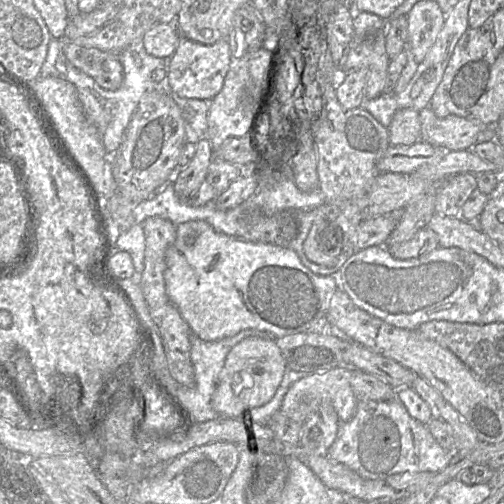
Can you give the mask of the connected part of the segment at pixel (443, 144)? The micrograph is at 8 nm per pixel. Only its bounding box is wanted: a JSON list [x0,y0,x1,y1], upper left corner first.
[419,107,484,151]

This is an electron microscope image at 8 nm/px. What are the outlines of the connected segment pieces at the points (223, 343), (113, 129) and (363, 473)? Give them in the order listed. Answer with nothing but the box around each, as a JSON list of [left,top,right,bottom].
[[165,329,274,425],[39,39,170,154],[327,397,452,480]]

